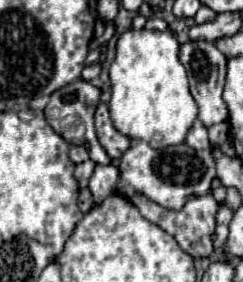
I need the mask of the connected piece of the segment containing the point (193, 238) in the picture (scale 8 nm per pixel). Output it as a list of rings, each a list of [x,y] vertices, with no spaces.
[[[138,193],[130,197],[130,203],[134,207],[138,207],[142,217],[146,217],[150,223],[154,223],[154,225],[162,227],[166,233],[170,233],[184,253],[192,255],[194,259],[206,259],[212,255],[212,251],[214,251],[212,235],[216,233],[216,213],[220,207],[220,203],[214,199],[212,193],[190,197],[188,203],[180,211],[168,211],[168,209],[160,207],[158,203],[154,203],[154,201],[146,199],[144,195],[138,195]]]

